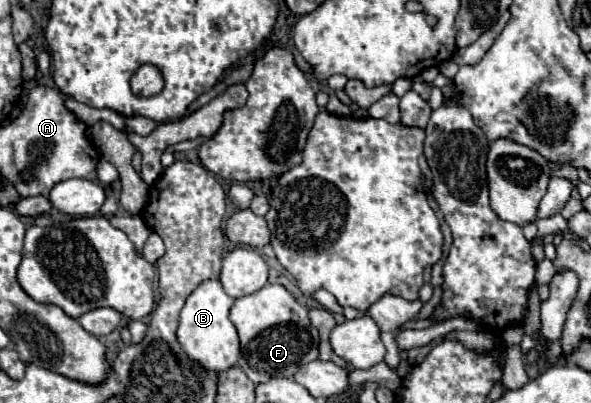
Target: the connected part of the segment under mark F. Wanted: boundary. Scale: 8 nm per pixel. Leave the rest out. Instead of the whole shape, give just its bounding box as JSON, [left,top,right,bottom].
[230,285,318,383]

